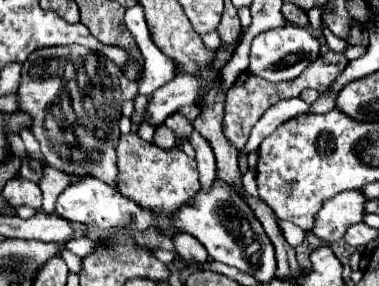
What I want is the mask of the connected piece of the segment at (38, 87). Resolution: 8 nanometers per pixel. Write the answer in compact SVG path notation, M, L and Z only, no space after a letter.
M53 46L47 50L35 50L23 62L21 84L17 90L19 110L27 112L33 118L31 132L41 142L43 166L53 166L59 172L75 178L75 176L93 176L101 182L107 182L111 188L117 188L117 144L119 144L119 120L121 106L125 100L135 100L137 96L137 80L129 80L109 58L87 50L85 46Z

